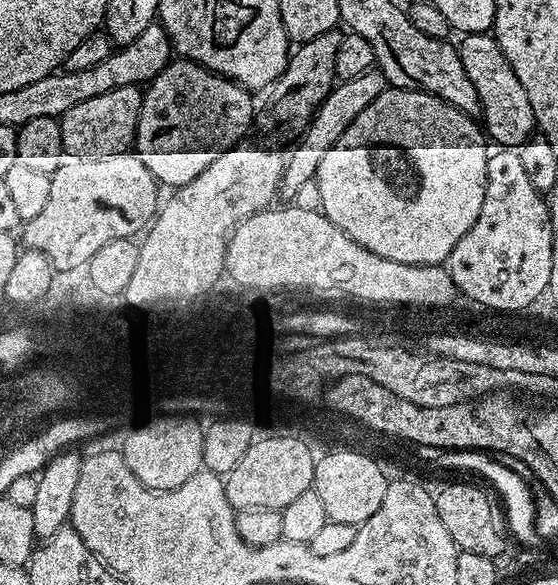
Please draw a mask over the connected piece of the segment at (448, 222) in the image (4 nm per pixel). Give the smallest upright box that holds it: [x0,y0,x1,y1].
[315,89,490,265]

